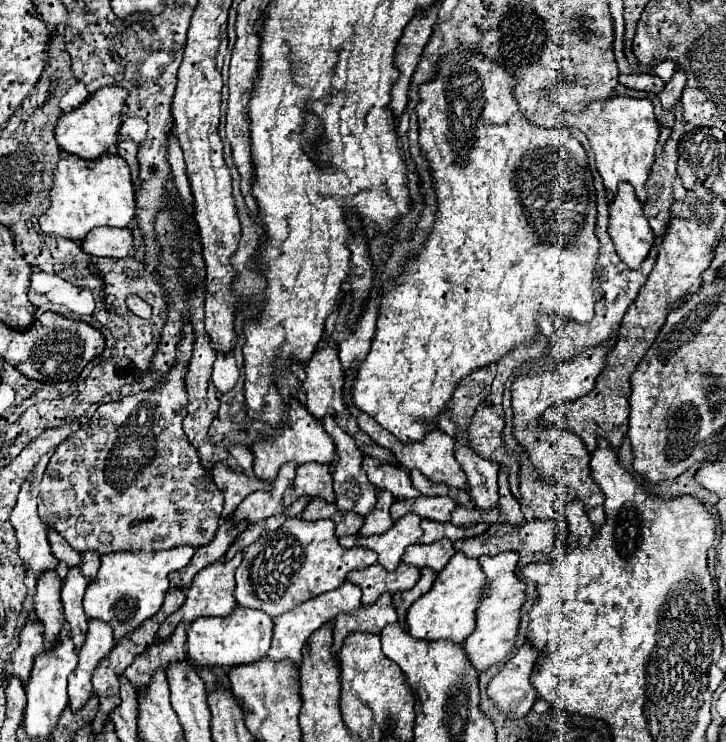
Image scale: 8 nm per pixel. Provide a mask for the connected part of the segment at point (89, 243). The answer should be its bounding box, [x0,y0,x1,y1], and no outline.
[81,230,133,258]

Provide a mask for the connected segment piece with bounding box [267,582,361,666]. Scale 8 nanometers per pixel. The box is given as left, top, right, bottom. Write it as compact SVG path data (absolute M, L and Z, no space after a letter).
M345 582L345 586L339 586L333 592L325 592L317 598L311 598L309 602L297 606L295 610L281 614L279 618L275 618L275 628L273 628L273 642L271 642L271 650L267 652L267 658L273 662L281 662L281 660L291 660L295 666L301 664L303 656L301 650L307 642L307 638L319 630L321 626L335 622L335 618L339 614L351 614L357 610L357 606L361 606L361 590L357 586L353 586L351 582Z

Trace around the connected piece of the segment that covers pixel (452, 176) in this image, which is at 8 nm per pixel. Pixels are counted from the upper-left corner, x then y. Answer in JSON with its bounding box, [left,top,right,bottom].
[351,50,599,442]

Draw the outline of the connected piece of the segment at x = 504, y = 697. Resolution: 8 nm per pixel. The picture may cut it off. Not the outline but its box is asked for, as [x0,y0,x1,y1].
[487,642,537,720]

